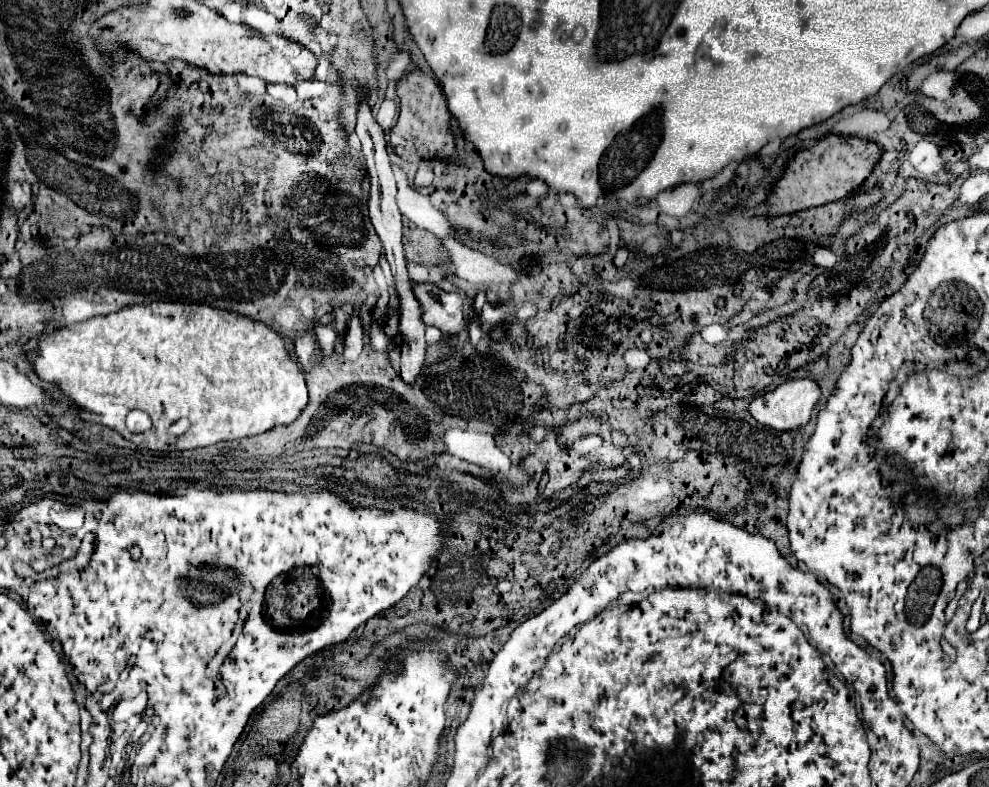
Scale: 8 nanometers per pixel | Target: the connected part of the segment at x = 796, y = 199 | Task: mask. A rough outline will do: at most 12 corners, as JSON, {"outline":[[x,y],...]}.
{"outline":[[831,134],[797,152],[767,198],[795,214],[849,196],[877,142]]}

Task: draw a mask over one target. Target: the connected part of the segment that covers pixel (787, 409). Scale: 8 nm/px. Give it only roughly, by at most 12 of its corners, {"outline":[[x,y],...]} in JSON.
{"outline":[[791,380],[749,404],[779,432],[799,430],[821,398],[815,380]]}

